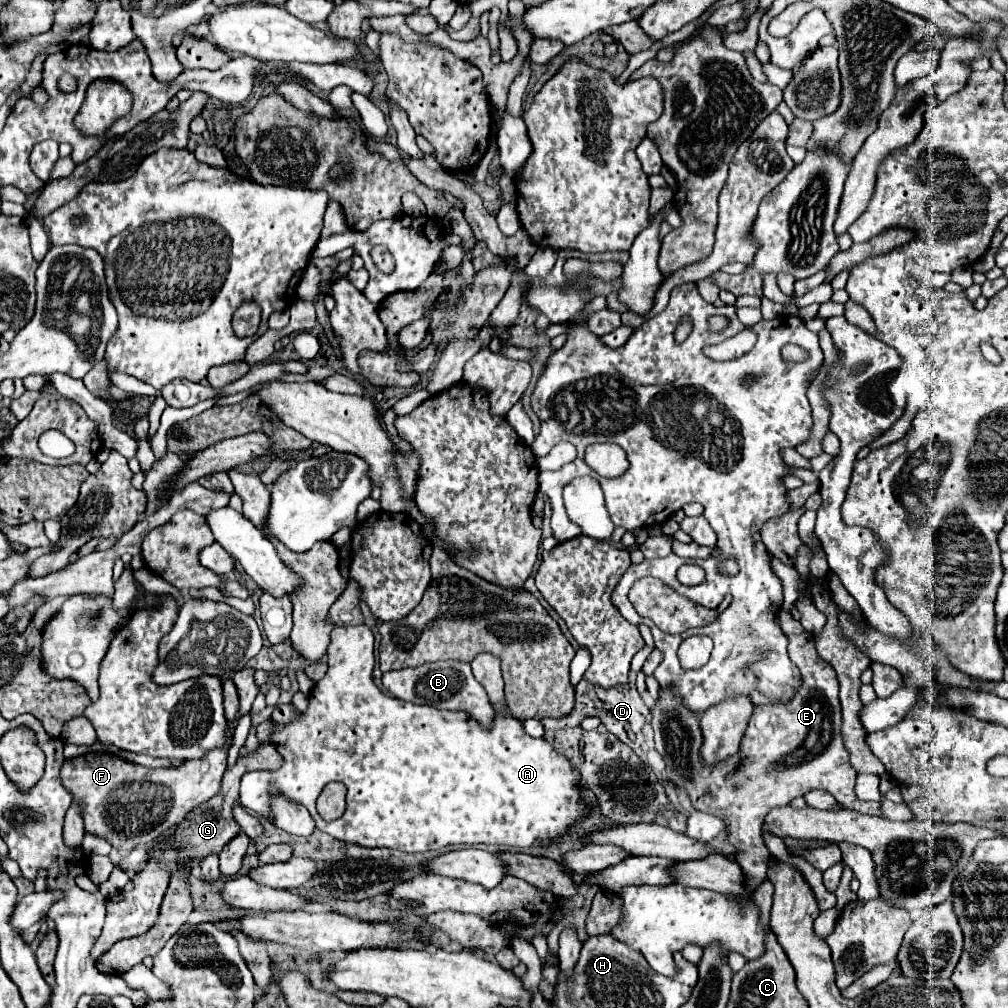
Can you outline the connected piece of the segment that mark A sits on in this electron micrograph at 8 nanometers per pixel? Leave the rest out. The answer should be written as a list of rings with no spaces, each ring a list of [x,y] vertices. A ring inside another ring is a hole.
[[[361,624],[361,626],[343,626],[343,628],[333,628],[331,632],[331,642],[327,648],[327,656],[329,656],[329,670],[327,674],[315,682],[313,690],[311,690],[311,698],[309,698],[309,706],[305,712],[299,714],[299,718],[295,718],[293,722],[287,724],[277,724],[273,722],[273,732],[271,732],[271,742],[277,748],[277,752],[283,756],[283,764],[279,770],[257,770],[257,772],[247,772],[241,778],[241,790],[239,790],[239,804],[247,810],[257,812],[259,816],[267,818],[269,822],[273,822],[273,812],[271,812],[271,796],[285,796],[291,802],[303,804],[311,818],[315,820],[317,828],[321,832],[331,834],[333,838],[347,842],[347,844],[357,844],[363,848],[389,848],[389,850],[401,850],[401,852],[429,852],[429,850],[441,850],[445,846],[461,846],[461,844],[497,844],[497,846],[517,846],[517,848],[537,848],[537,846],[551,846],[561,842],[561,838],[565,834],[569,834],[569,830],[573,826],[577,826],[583,818],[589,816],[589,812],[593,812],[593,806],[589,806],[583,796],[581,796],[581,774],[573,768],[573,764],[561,756],[557,750],[553,750],[551,744],[547,744],[543,738],[531,738],[525,730],[523,724],[511,716],[509,708],[505,708],[501,714],[495,714],[493,724],[489,728],[481,726],[477,720],[467,718],[465,712],[449,712],[449,710],[437,710],[431,706],[419,706],[419,704],[411,704],[411,702],[403,702],[399,698],[391,698],[385,696],[371,680],[371,672],[373,672],[373,634],[371,630]],[[329,782],[341,782],[347,788],[347,808],[345,814],[333,822],[325,822],[317,810],[315,810],[315,802],[317,796],[321,794],[321,790],[325,788],[325,784]]]

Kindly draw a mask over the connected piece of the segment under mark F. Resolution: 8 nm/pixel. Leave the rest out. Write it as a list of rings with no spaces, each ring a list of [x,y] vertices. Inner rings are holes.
[[[213,748],[201,760],[189,760],[181,768],[151,770],[121,760],[113,754],[85,754],[65,760],[61,782],[79,802],[87,834],[105,838],[117,850],[133,850],[139,844],[157,840],[165,830],[173,828],[197,804],[221,792],[221,778],[227,770],[227,748]]]

